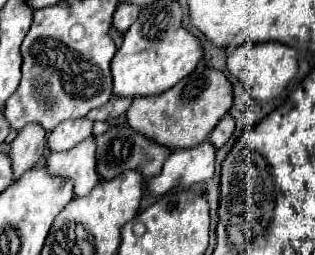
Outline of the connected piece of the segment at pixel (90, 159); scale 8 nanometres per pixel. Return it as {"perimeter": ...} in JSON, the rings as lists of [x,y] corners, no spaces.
{"perimeter":[[[93,136],[69,152],[49,154],[45,166],[49,174],[71,180],[75,184],[75,196],[85,196],[99,182]]]}

